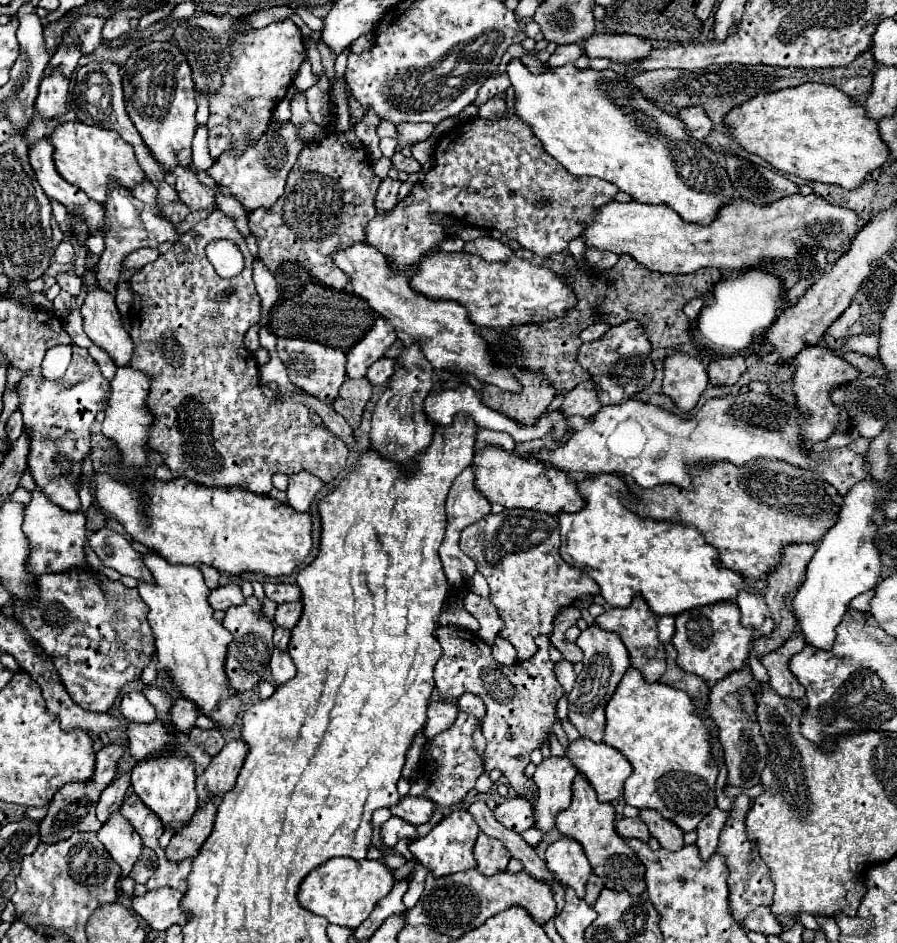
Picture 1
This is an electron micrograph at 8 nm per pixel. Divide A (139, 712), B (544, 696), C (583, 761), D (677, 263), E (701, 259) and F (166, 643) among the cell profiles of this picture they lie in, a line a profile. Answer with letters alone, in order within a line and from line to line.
A
B
C
D E
F

